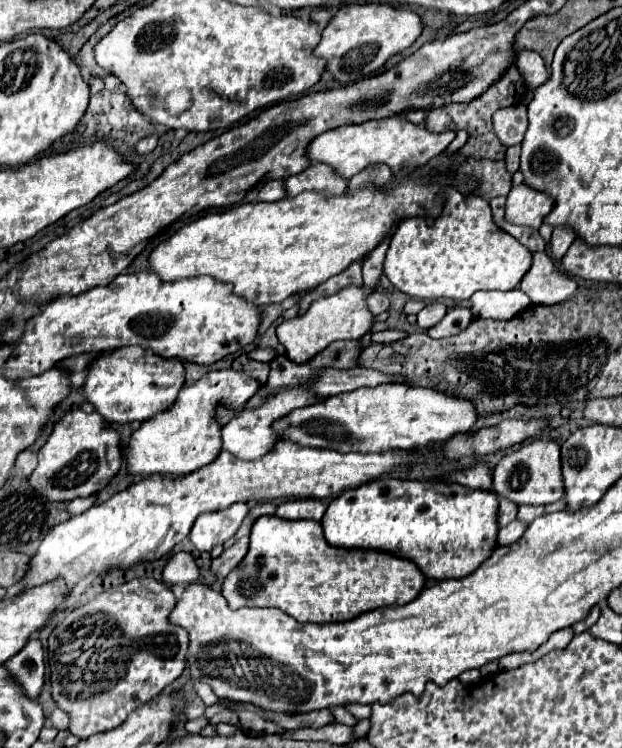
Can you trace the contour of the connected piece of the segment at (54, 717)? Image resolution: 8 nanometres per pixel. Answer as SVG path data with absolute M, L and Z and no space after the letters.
M54 708L52 714L50 714L50 722L52 722L52 726L56 726L58 730L66 730L70 718L68 718L68 714L64 714L60 708Z

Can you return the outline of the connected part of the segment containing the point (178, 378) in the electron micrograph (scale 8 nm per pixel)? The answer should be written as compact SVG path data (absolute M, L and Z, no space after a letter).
M124 346L110 354L102 354L90 364L84 396L108 422L144 422L176 402L176 396L184 386L184 374L184 366L178 358L166 360L142 346Z

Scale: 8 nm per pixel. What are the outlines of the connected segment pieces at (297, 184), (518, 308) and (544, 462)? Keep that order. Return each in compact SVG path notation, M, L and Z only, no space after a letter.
M314 162L310 168L306 168L298 176L290 176L286 180L286 192L288 196L298 196L300 192L312 190L312 192L326 192L326 194L342 194L348 188L346 178L338 178L330 166L322 162Z
M514 288L508 292L484 292L480 290L470 298L472 314L476 318L492 318L492 320L508 320L526 310L532 302L530 298Z
M538 438L532 444L526 444L520 450L506 454L494 468L494 492L516 504L528 506L540 506L560 500L564 496L560 446L550 438Z

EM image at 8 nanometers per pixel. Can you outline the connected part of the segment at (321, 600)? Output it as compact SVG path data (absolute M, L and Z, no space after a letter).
M262 516L254 522L250 532L250 550L246 558L222 580L222 596L230 608L258 606L280 608L298 622L346 622L362 612L384 608L392 604L408 604L422 592L426 576L406 558L376 550L344 550L326 542L320 522L314 520L280 520L278 516Z

